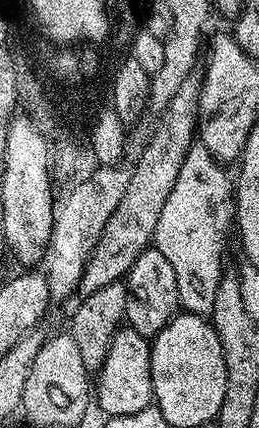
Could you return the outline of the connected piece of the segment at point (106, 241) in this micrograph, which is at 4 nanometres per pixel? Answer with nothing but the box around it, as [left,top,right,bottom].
[77,74,200,297]

